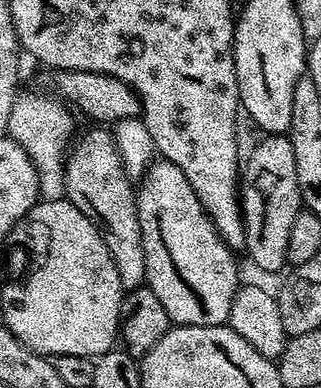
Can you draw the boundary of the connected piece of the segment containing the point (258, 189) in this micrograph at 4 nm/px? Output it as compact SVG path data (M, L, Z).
M268 134L259 137L259 142L250 150L250 155L245 155L244 165L240 170L240 197L242 199L242 219L244 220L244 232L246 233L245 257L248 256L260 269L266 274L274 274L281 266L287 265L286 257L288 256L288 236L292 232L292 224L296 224L296 216L303 209L302 197L298 191L298 181L296 180L296 152L292 152L292 144L286 134Z

